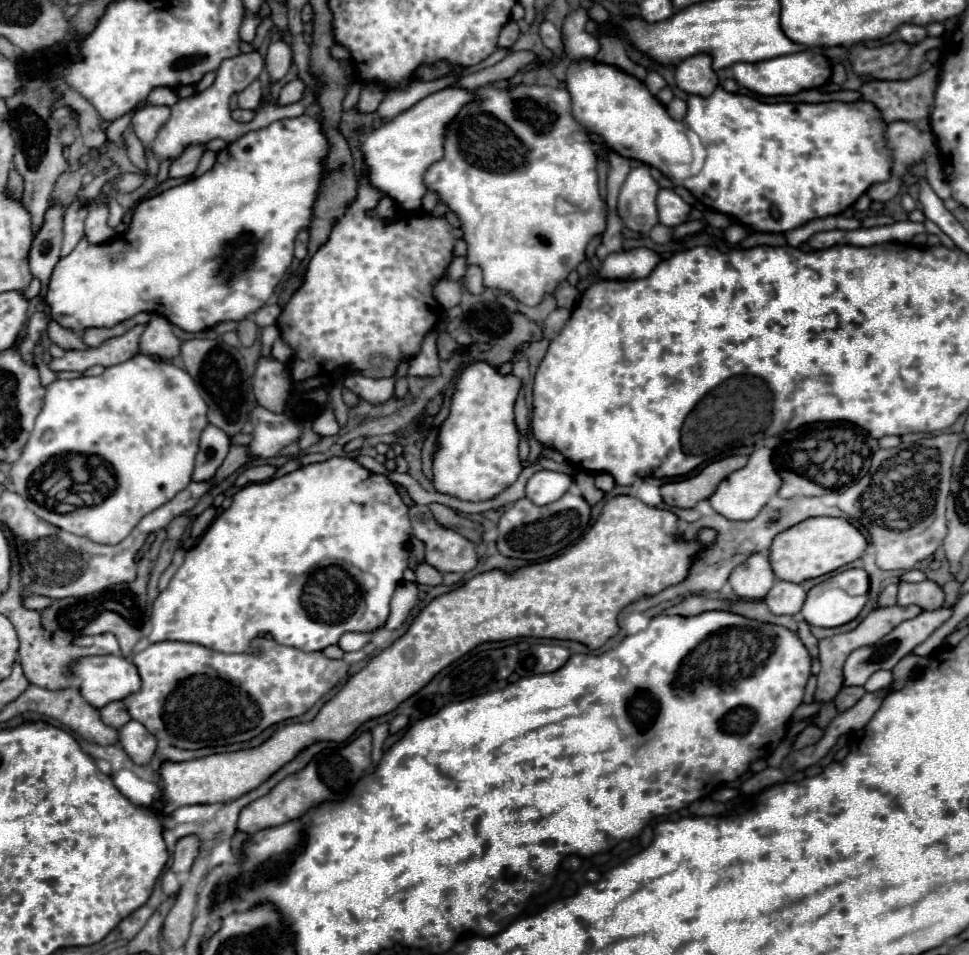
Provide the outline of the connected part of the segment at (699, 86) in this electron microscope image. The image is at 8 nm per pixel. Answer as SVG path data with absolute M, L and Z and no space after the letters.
M696 54L682 60L676 68L676 86L688 94L710 96L718 86L718 74L712 70L710 54Z

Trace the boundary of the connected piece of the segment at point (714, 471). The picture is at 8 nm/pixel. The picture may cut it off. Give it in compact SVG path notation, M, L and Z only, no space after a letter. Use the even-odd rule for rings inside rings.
M728 456L718 462L712 462L696 476L684 478L680 482L662 484L660 486L662 500L672 508L694 508L696 502L706 500L728 474L744 466L746 466L746 456Z

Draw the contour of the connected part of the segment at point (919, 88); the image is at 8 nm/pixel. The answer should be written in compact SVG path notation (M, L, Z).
M918 74L918 76L910 78L910 80L900 80L900 82L868 80L868 82L862 84L860 94L862 94L862 100L872 102L878 108L884 124L898 122L898 120L918 122L918 120L926 118L930 114L930 110L932 110L936 82L938 82L938 74Z

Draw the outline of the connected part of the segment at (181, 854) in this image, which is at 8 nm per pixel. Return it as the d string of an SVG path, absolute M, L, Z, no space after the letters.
M186 836L178 840L176 850L174 850L174 860L172 860L172 872L176 874L190 872L190 866L194 864L198 850L200 850L200 842L196 836Z

